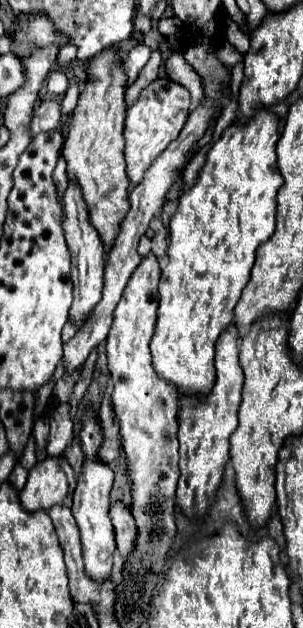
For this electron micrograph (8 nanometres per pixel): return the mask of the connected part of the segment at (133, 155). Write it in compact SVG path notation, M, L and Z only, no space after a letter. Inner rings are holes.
M158 78L148 84L138 100L128 108L126 126L124 126L124 140L126 140L126 176L132 184L138 184L144 176L144 170L152 164L152 160L172 142L178 138L178 132L186 124L190 106L190 94L184 86L168 80Z

